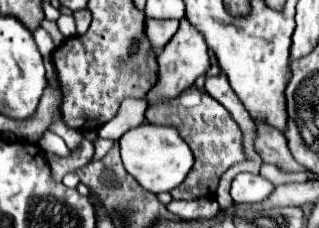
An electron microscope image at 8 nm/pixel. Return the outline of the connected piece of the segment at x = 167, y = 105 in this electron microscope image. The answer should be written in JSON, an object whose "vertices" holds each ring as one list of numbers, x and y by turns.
{"vertices":[[208,93,202,95,202,103,198,107,182,107,178,99,166,99,148,105,146,109,146,121,148,123,160,123,160,125,172,125,178,129,180,137,188,143,188,147,194,153,194,167,190,169,190,177,178,185,178,189,172,189,172,199,200,199,216,197,216,189,220,183,220,177,226,173,228,167,234,163,244,161,244,149,242,149,242,133,236,125,236,121,230,117,230,113]]}

